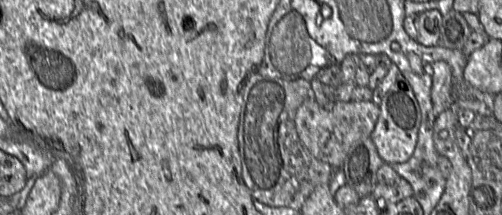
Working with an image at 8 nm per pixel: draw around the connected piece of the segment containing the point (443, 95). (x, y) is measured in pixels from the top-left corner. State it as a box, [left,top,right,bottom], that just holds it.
[431,61,453,117]

